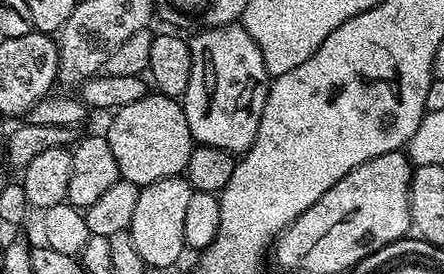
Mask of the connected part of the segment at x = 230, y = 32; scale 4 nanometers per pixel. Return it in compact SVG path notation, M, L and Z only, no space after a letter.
M237 23L198 32L189 39L191 81L187 81L183 96L191 137L202 147L244 153L257 139L271 82L267 65L263 65L263 53L259 53L251 33Z

